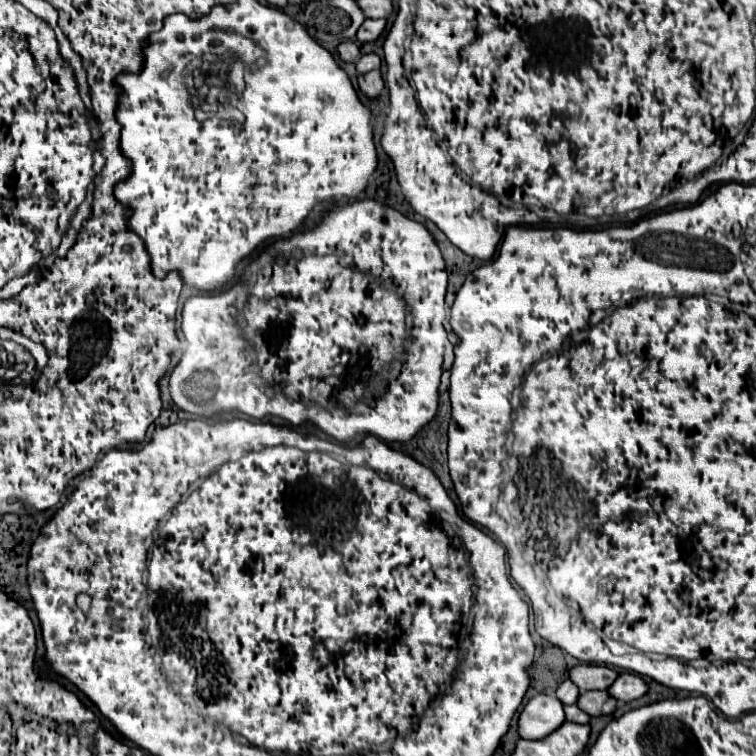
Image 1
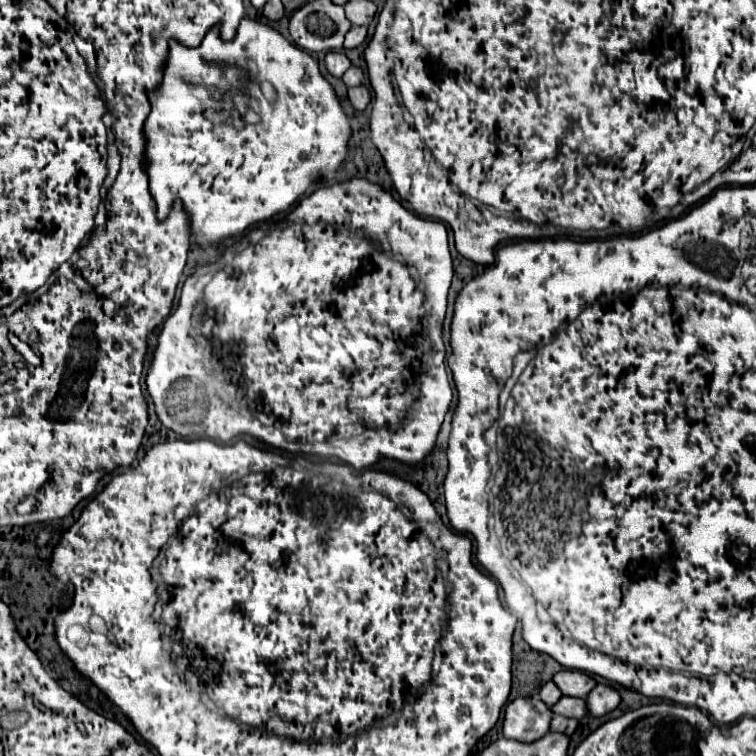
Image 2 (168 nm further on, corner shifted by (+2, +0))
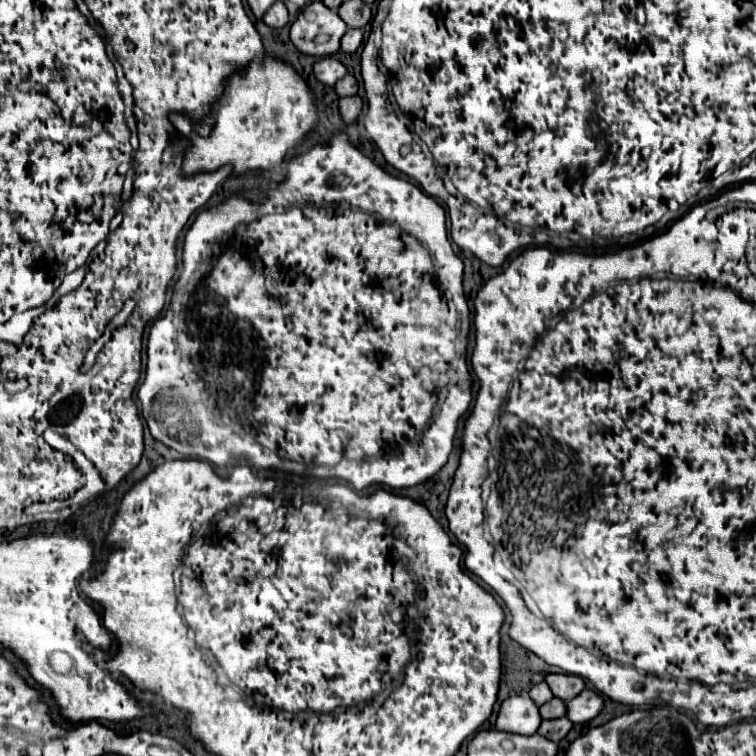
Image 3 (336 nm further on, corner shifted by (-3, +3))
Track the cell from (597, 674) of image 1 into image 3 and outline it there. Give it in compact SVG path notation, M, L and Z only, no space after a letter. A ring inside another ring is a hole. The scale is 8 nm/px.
M550 673L550 675L544 677L544 681L548 683L548 687L554 693L554 697L558 697L562 701L574 699L584 689L584 681L580 677L574 677L574 675Z

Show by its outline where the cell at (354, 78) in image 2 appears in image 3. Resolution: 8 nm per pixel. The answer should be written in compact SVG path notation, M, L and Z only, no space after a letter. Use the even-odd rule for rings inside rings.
M346 75L346 77L340 79L334 87L336 87L336 93L338 93L340 97L348 97L348 95L356 95L356 93L358 93L358 85L356 85L354 75Z

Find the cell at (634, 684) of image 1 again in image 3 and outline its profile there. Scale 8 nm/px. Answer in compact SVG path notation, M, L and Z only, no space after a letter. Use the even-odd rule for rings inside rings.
M584 689L572 701L566 703L566 717L576 723L586 723L594 719L602 709L602 697L590 689Z

